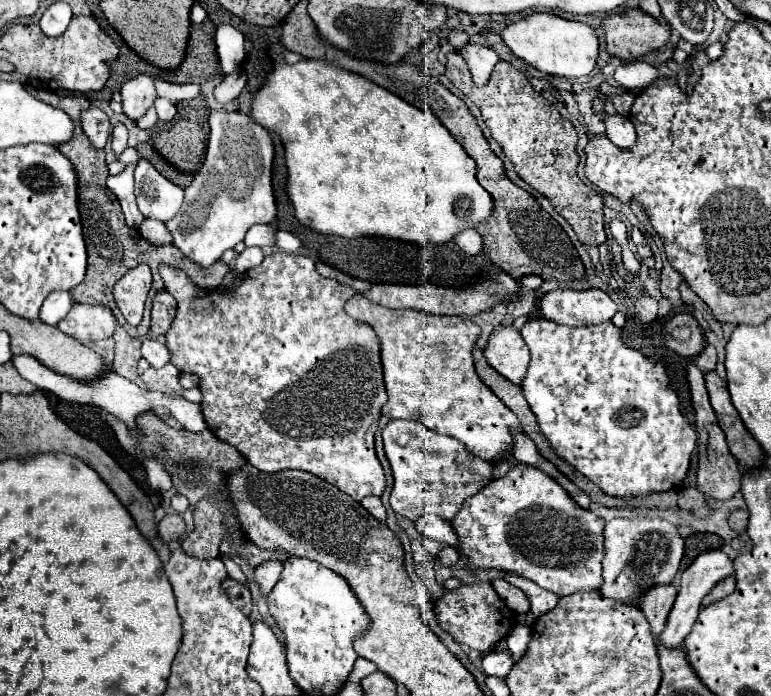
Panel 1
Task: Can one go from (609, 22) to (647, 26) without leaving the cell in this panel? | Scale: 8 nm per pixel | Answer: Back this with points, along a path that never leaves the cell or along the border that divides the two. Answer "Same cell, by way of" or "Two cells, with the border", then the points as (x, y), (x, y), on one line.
Same cell, by way of (621, 28)

